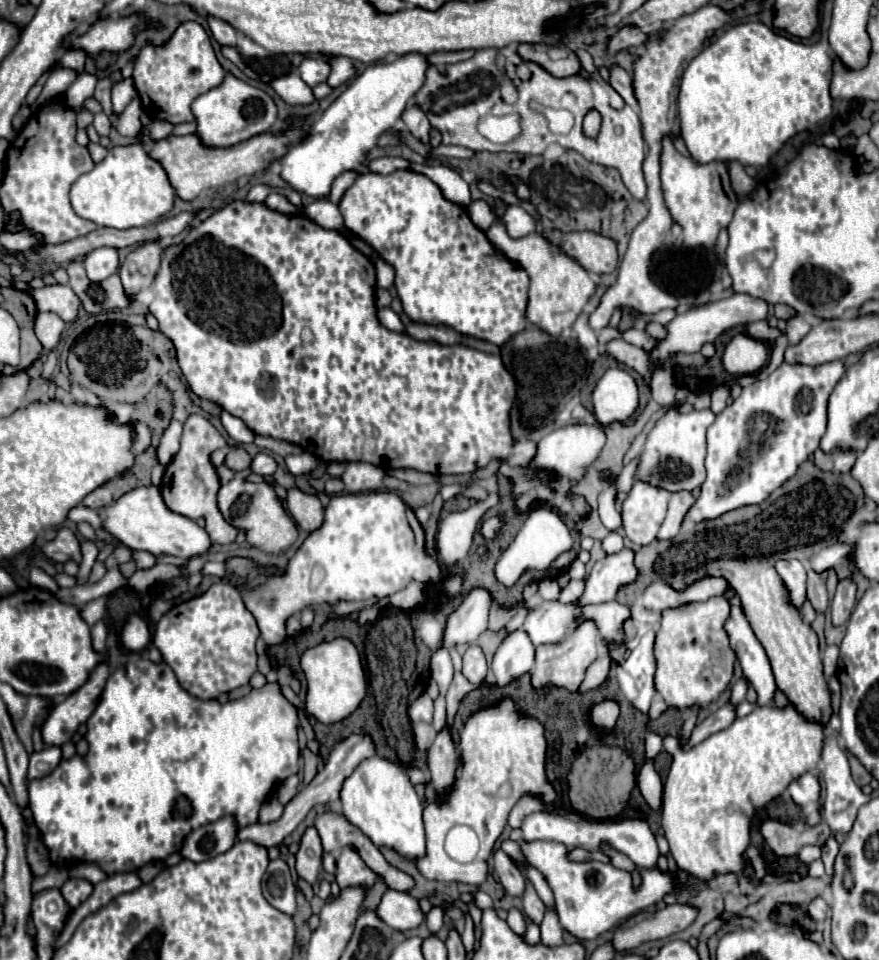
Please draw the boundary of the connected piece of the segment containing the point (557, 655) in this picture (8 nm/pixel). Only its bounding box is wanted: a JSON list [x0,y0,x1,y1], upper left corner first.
[532,622,598,692]

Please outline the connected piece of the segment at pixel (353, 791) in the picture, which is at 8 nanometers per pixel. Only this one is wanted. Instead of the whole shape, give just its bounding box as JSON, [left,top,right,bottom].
[340,756,426,860]

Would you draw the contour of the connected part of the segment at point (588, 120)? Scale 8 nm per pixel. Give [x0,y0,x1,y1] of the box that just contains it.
[584,110,600,136]

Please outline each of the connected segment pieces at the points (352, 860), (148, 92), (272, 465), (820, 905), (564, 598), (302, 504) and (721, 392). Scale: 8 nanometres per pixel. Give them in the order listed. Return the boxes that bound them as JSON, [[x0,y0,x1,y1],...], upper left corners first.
[[336,848,376,888],[134,22,224,124],[250,452,276,476],[808,898,826,922],[558,580,584,604],[286,488,324,532],[710,386,730,414]]

